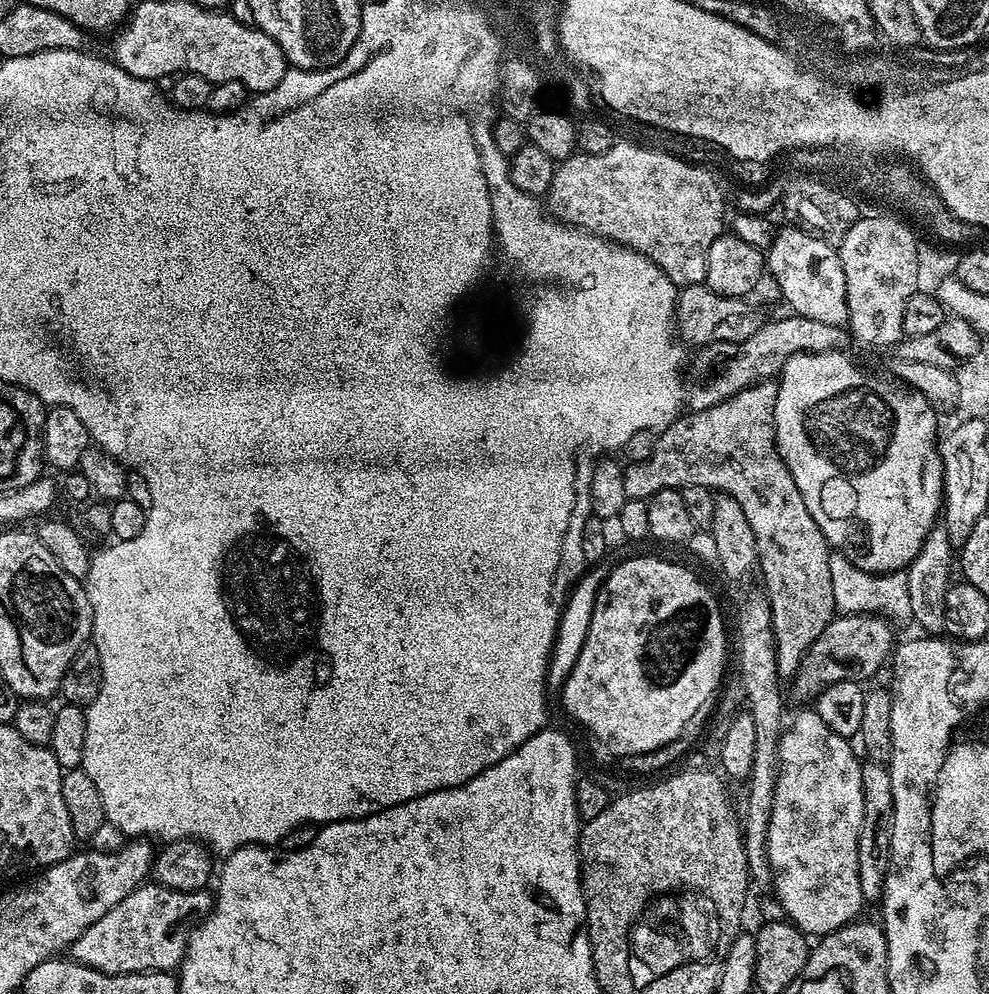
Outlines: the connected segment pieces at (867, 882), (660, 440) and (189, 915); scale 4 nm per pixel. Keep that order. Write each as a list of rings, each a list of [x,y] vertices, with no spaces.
[[[871,762],[861,763],[862,770],[862,830],[858,834],[858,886],[862,886],[865,905],[879,905],[884,898],[884,883],[888,873],[888,851],[892,841],[894,818],[894,786],[887,767]]]
[[[765,382],[745,388],[737,396],[733,396],[732,399],[726,402],[718,402],[706,410],[698,410],[697,412],[685,411],[683,414],[677,415],[676,419],[657,435],[654,455],[646,458],[646,462],[629,463],[623,471],[625,494],[627,499],[630,500],[648,501],[651,496],[658,494],[658,490],[666,490],[667,488],[682,489],[693,484],[694,486],[706,486],[707,488],[711,488],[715,493],[734,498],[734,502],[738,502],[738,506],[742,506],[742,511],[744,511],[746,519],[750,522],[750,530],[754,530],[758,572],[764,575],[764,584],[768,587],[769,594],[767,593],[766,599],[768,601],[768,609],[772,612],[772,637],[774,638],[774,646],[776,647],[776,674],[780,678],[791,678],[796,675],[798,666],[802,662],[804,655],[810,650],[810,646],[814,646],[818,634],[822,634],[822,630],[826,630],[826,626],[837,615],[837,611],[836,603],[834,602],[834,586],[832,585],[832,575],[830,574],[830,562],[828,561],[830,545],[822,534],[822,530],[818,530],[818,522],[814,522],[810,510],[806,510],[806,502],[802,502],[802,494],[798,494],[798,482],[794,482],[794,478],[790,474],[786,462],[780,457],[780,448],[776,444],[776,419],[774,418],[776,390],[777,385],[775,383]]]
[[[145,882],[126,894],[118,906],[106,910],[98,922],[91,924],[70,945],[71,959],[111,976],[131,972],[172,972],[179,969],[184,959],[194,925],[211,914],[213,903],[213,893],[208,890],[179,892],[155,882]]]

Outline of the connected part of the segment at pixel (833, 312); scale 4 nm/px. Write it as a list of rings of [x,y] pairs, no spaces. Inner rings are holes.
[[[784,226],[766,249],[766,268],[776,279],[784,300],[798,316],[814,318],[814,322],[843,325],[848,319],[846,274],[842,270],[839,251],[824,240],[806,234],[800,228]]]

